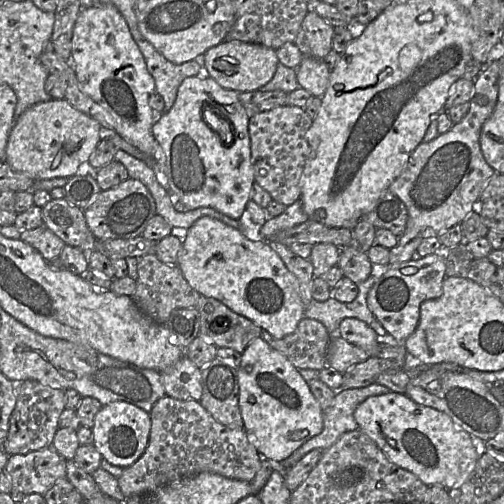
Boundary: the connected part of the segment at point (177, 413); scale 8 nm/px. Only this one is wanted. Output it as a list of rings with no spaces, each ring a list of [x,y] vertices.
[[[165,395],[156,401],[149,414],[151,429],[147,448],[141,457],[124,468],[118,477],[119,487],[126,498],[148,495],[171,482],[200,472],[211,472],[250,483],[260,468],[263,457],[249,442],[246,431],[219,423],[199,401],[178,400]]]

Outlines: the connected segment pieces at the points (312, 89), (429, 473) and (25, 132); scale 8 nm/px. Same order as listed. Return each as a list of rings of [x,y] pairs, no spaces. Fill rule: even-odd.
[[[304,57],[295,71],[301,88],[307,90],[313,96],[323,96],[331,70],[322,59]]]
[[[390,391],[370,396],[354,411],[358,429],[369,436],[396,465],[415,474],[427,486],[451,489],[472,473],[479,458],[472,436],[445,413],[414,402],[404,393]]]
[[[50,99],[28,107],[10,130],[5,159],[14,170],[35,180],[75,176],[88,164],[96,145],[103,138],[99,123],[66,99]]]

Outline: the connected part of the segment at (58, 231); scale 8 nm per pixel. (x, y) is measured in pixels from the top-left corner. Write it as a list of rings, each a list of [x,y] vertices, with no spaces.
[[[52,199],[42,207],[43,224],[67,246],[84,252],[95,251],[97,239],[90,231],[84,210],[64,199]]]

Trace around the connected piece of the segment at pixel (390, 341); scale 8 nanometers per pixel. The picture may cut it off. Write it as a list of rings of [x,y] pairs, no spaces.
[[[370,275],[365,281],[359,283],[357,297],[349,303],[339,302],[333,297],[326,301],[313,299],[305,310],[305,317],[321,322],[331,338],[340,337],[338,328],[343,319],[355,318],[366,323],[377,333],[380,345],[398,346],[403,344],[398,343],[385,331],[368,308],[367,296],[377,279]]]

